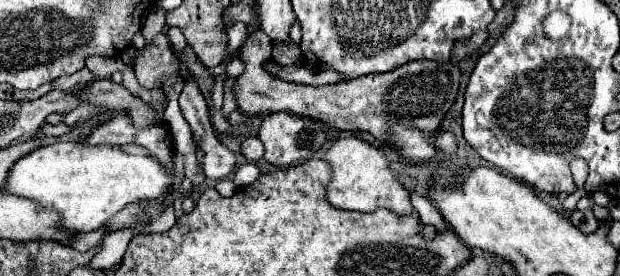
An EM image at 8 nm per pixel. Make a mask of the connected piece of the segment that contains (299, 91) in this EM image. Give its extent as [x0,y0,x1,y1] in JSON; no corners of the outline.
[236,30,460,164]

